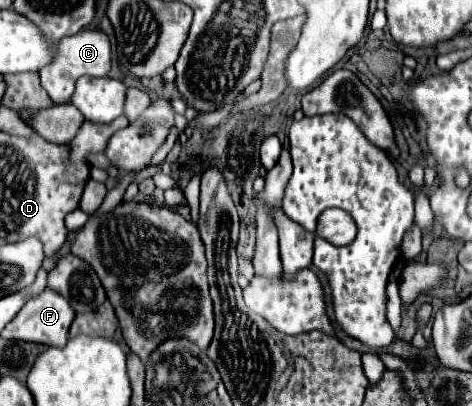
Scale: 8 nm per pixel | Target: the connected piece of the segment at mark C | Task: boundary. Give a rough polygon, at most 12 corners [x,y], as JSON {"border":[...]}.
{"border":[[80,30],[56,42],[42,88],[66,102],[80,76],[110,72],[110,40]]}

